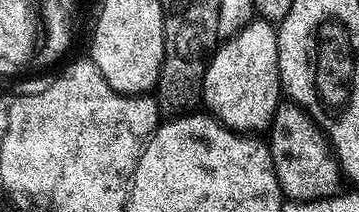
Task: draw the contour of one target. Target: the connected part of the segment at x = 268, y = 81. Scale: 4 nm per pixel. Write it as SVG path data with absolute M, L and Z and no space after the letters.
M265 20L250 21L237 35L223 41L211 54L202 85L202 102L205 109L229 130L245 132L250 136L269 131L280 105L278 94L280 98L282 93L282 80L278 77L278 32L275 23Z

